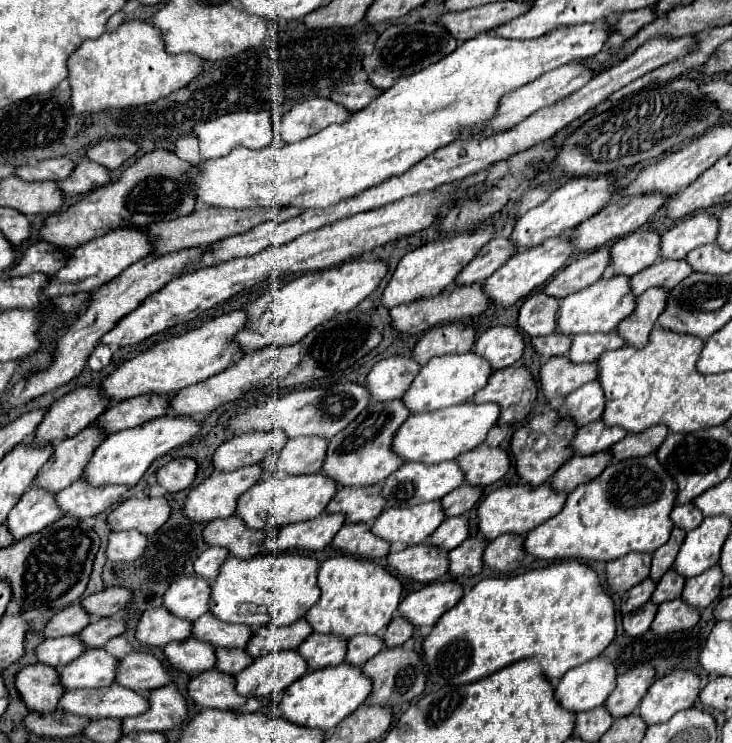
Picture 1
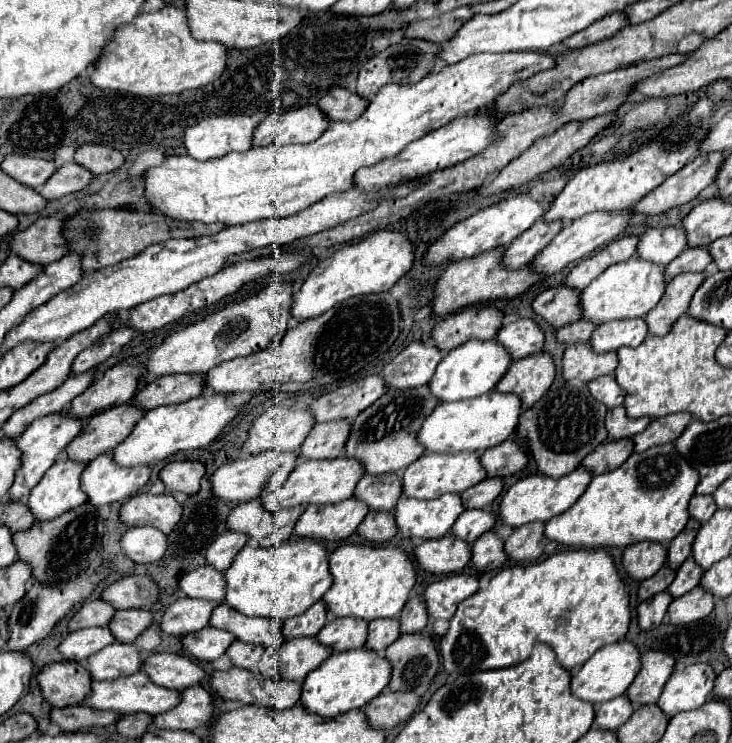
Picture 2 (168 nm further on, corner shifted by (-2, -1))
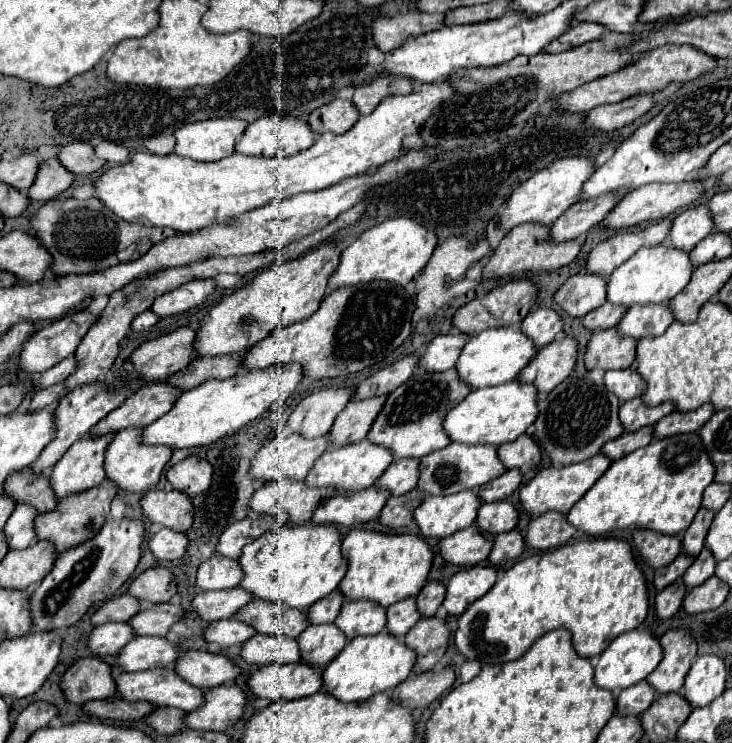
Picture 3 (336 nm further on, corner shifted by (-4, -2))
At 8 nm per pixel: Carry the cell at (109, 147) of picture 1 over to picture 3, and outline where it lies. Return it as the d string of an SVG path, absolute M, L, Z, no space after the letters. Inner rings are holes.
M70 143L62 147L58 159L74 175L92 175L104 165L88 143Z

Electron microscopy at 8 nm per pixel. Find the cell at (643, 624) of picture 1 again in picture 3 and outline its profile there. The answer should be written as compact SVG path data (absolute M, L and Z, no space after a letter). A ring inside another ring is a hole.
M676 581L668 585L664 591L660 591L654 599L654 611L658 619L670 619L682 605L682 599L686 595L686 587L682 581Z

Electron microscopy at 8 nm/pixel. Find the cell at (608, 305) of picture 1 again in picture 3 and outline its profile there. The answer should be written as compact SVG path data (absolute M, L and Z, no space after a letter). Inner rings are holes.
M668 245L658 247L642 247L636 251L626 263L614 269L606 285L606 301L612 305L646 305L646 303L668 303L676 293L680 293L692 275L692 265L688 253L676 251Z

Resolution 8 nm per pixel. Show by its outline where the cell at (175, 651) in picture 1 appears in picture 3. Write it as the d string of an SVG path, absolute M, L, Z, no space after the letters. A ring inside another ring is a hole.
M232 619L214 621L204 629L204 641L218 643L220 649L228 649L236 643L242 645L252 635L256 635L256 631L252 627L248 627L246 623L240 623L240 621L232 621Z

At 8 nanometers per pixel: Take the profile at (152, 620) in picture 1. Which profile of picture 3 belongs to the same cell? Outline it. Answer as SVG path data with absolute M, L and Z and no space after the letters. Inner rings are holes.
M240 587L228 591L202 591L194 595L192 611L198 615L198 619L212 623L234 617L236 611L250 601L252 599L248 599L248 593L240 591Z

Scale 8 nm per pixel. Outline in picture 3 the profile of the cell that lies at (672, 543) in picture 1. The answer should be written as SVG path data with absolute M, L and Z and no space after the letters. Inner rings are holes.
M700 509L692 521L692 525L684 531L682 535L682 553L684 555L690 555L690 557L696 557L702 547L704 547L704 537L710 529L710 523L712 523L712 517L714 513L708 511L708 509Z

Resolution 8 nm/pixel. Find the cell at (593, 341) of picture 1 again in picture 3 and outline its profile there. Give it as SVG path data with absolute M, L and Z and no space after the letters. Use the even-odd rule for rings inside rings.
M660 303L660 307L630 307L616 325L616 331L620 337L642 339L662 335L672 323L674 319L666 303Z

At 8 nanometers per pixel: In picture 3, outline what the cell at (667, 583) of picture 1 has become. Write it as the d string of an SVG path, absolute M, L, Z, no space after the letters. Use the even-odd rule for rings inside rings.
M702 549L700 555L694 559L694 563L682 575L682 583L686 585L686 589L694 589L714 575L714 567L716 567L716 561L712 559L712 553L708 549Z

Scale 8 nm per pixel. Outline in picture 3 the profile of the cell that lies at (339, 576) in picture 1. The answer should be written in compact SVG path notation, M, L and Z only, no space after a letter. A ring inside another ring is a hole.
M354 527L342 541L342 555L348 561L348 571L338 587L340 593L346 599L372 601L386 609L406 597L416 597L420 593L434 553L428 543L416 535L384 535Z

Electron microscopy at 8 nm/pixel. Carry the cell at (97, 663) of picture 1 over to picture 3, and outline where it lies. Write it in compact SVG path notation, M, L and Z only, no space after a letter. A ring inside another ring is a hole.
M134 637L116 655L122 671L146 671L170 667L178 657L178 647L164 637Z

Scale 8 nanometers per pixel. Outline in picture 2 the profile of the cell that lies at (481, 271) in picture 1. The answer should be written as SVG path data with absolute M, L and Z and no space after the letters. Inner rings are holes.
M542 220L534 222L530 230L526 230L514 242L510 242L504 264L510 268L518 268L532 262L532 258L548 246L548 242L558 234L558 230L562 230L562 226L564 222L542 222Z

